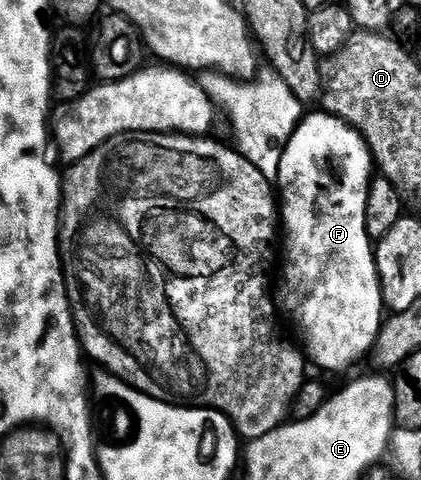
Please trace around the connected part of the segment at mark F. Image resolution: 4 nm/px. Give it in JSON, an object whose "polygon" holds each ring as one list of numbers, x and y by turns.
{"polygon":[[316,112,313,116,310,116,310,114,305,115,284,152,286,172,287,176,288,174,289,176,288,193,282,196,282,224,286,229,286,256,288,248,289,260,288,265,286,265,286,260,282,268,282,276,284,272,284,285,282,285,281,288,279,285,278,296,282,301,283,311,285,308,285,310,300,323,300,328,304,331,304,340,308,343,306,352,310,357,311,363,315,365,315,367,317,364,318,367,325,368,328,372,344,372,347,368,354,367,375,344,377,347,378,341,382,336,382,329,386,324,386,317,384,318,386,303,380,265,377,263,377,249,374,247,374,239,371,233,368,232,369,189,372,187,374,181,374,173,372,174,372,166,374,168,373,154,371,149,368,148,367,141,361,136,360,132,349,125,347,121,340,119,339,116,329,114,328,112,327,114,324,112]]}

